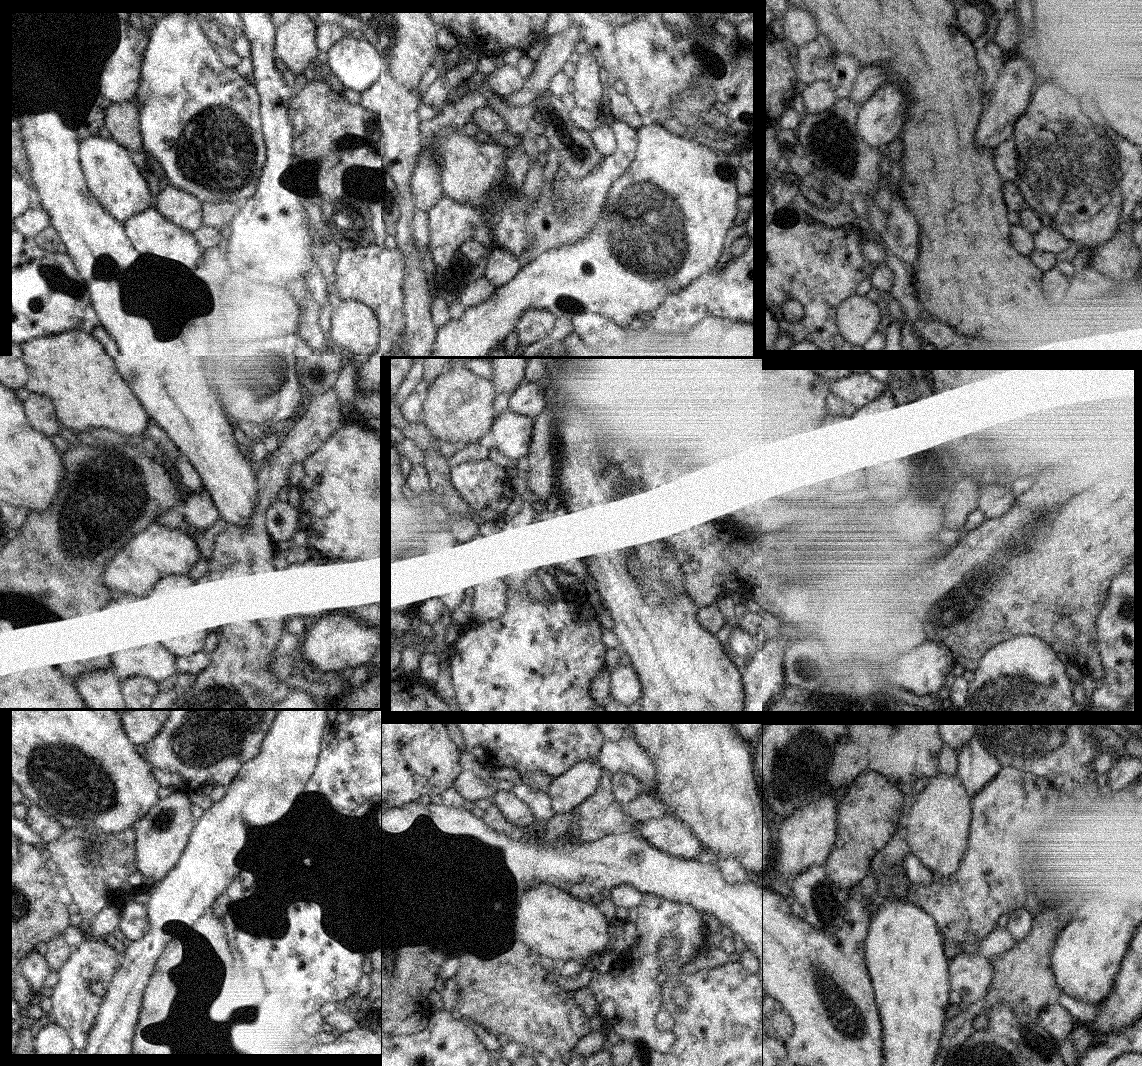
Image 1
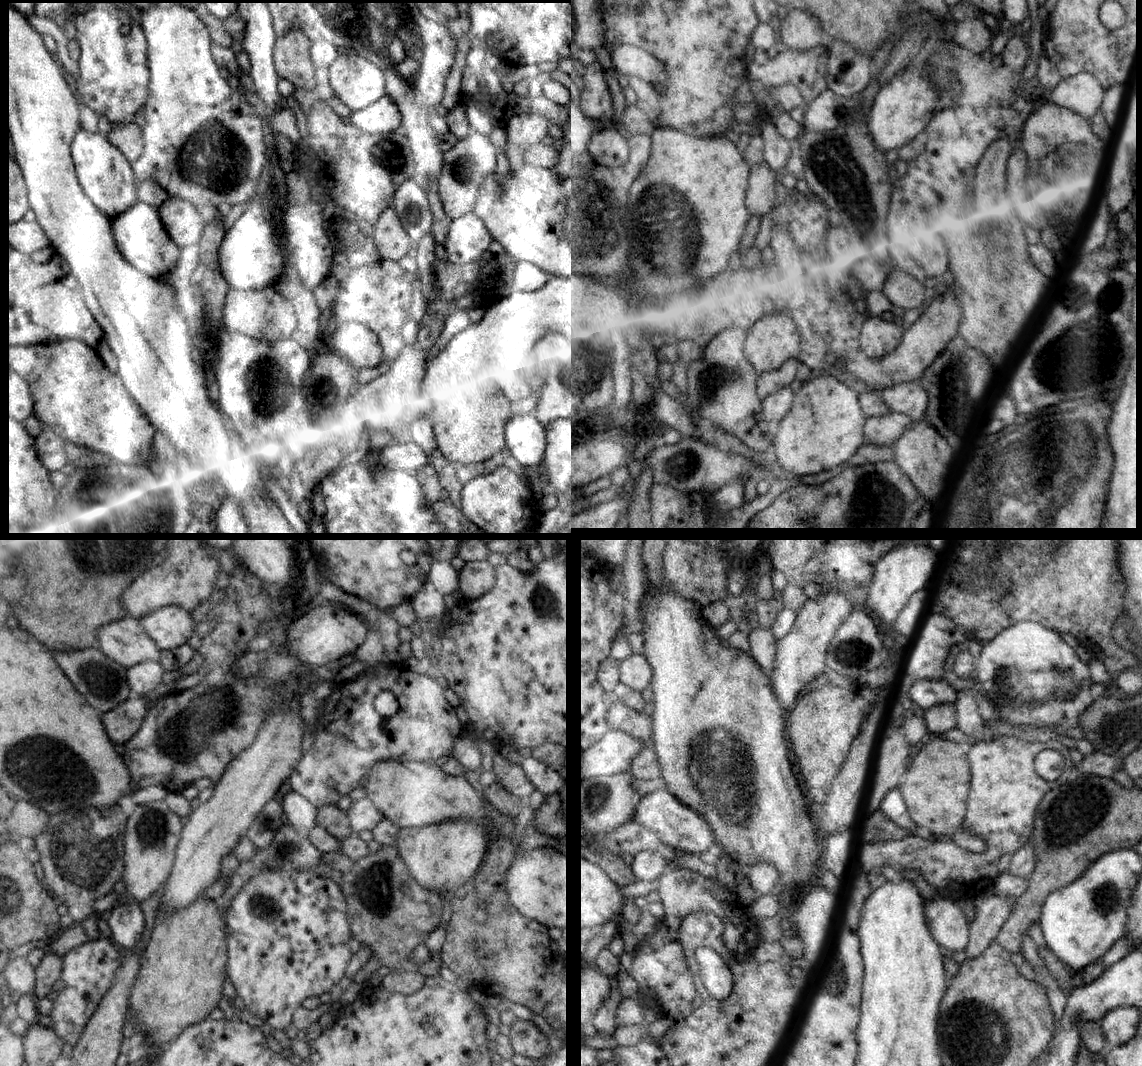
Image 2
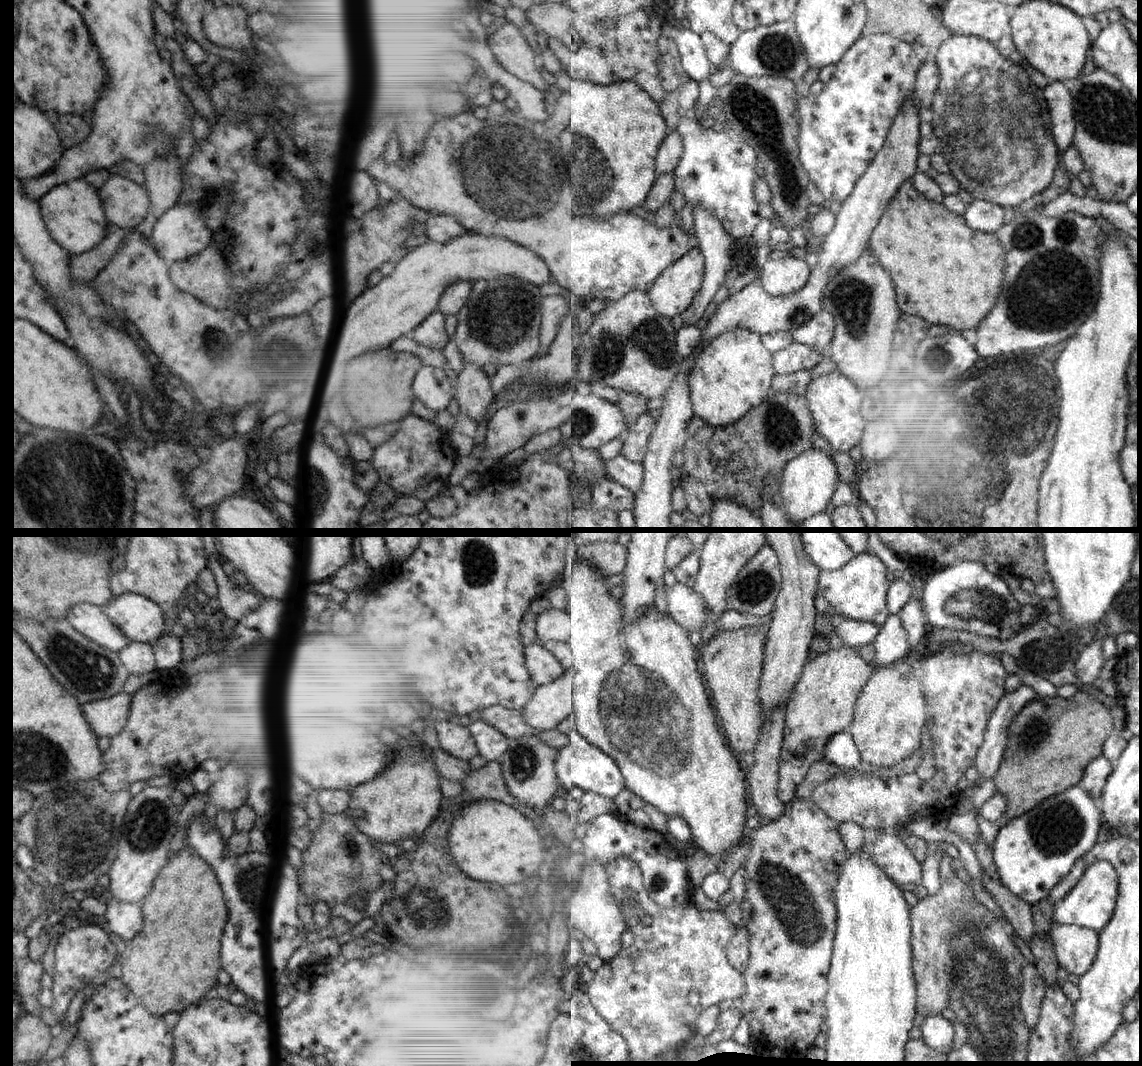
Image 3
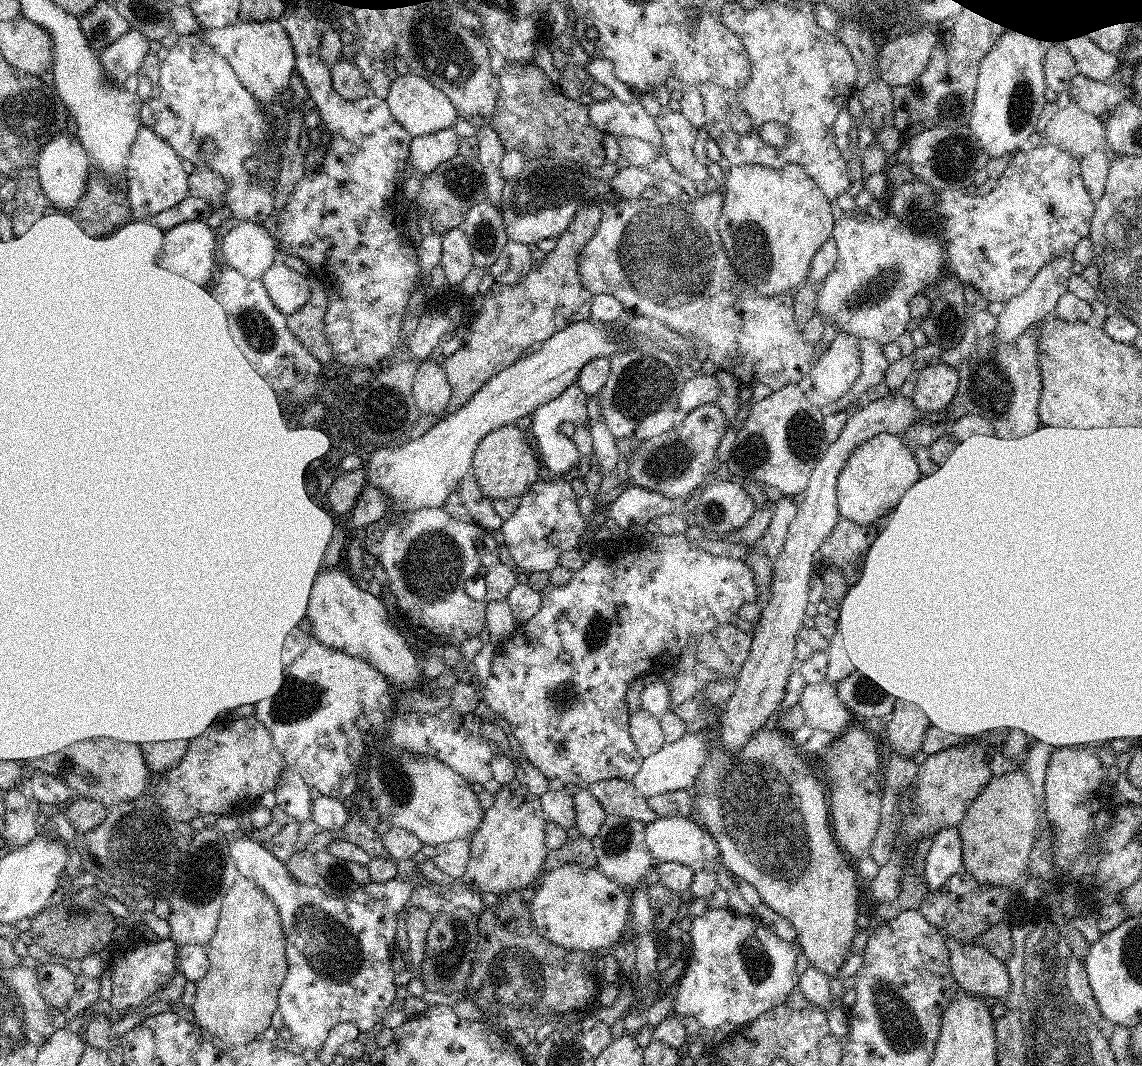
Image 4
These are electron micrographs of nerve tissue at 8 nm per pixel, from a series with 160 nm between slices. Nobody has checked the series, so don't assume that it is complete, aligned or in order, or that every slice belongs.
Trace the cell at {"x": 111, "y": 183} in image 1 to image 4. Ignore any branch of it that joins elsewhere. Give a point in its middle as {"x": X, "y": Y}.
{"x": 156, "y": 183}

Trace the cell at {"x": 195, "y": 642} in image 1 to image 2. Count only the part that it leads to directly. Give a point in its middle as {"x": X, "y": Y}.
{"x": 171, "y": 627}

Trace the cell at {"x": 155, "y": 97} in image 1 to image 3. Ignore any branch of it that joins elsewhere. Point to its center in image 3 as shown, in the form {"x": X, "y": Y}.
{"x": 142, "y": 114}

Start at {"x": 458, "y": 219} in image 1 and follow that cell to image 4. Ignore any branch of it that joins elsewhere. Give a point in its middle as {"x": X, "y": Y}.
{"x": 515, "y": 262}

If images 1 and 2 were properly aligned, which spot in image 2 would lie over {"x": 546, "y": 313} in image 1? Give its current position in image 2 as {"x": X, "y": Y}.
{"x": 568, "y": 327}

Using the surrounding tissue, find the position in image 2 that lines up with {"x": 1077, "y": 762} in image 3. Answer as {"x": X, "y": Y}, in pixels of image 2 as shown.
{"x": 1130, "y": 839}

